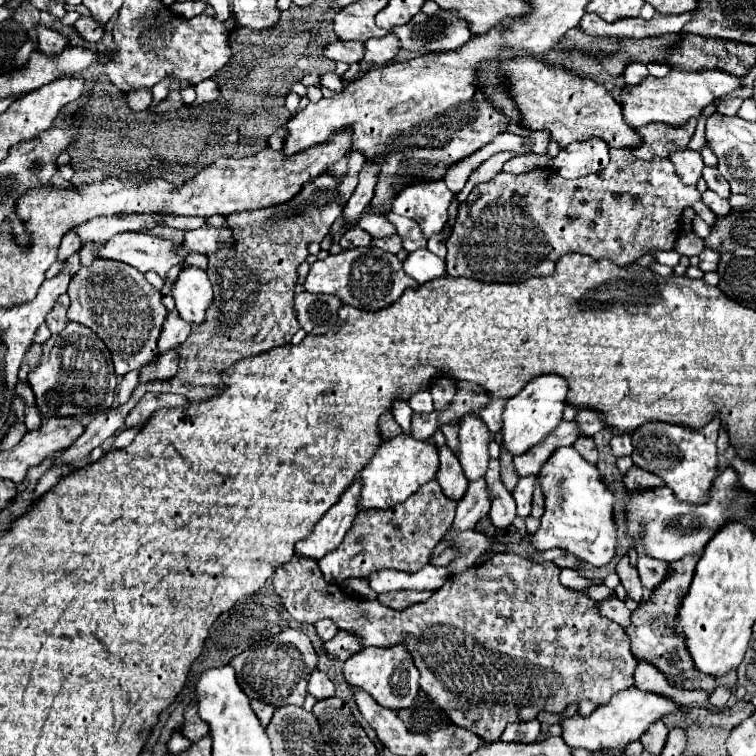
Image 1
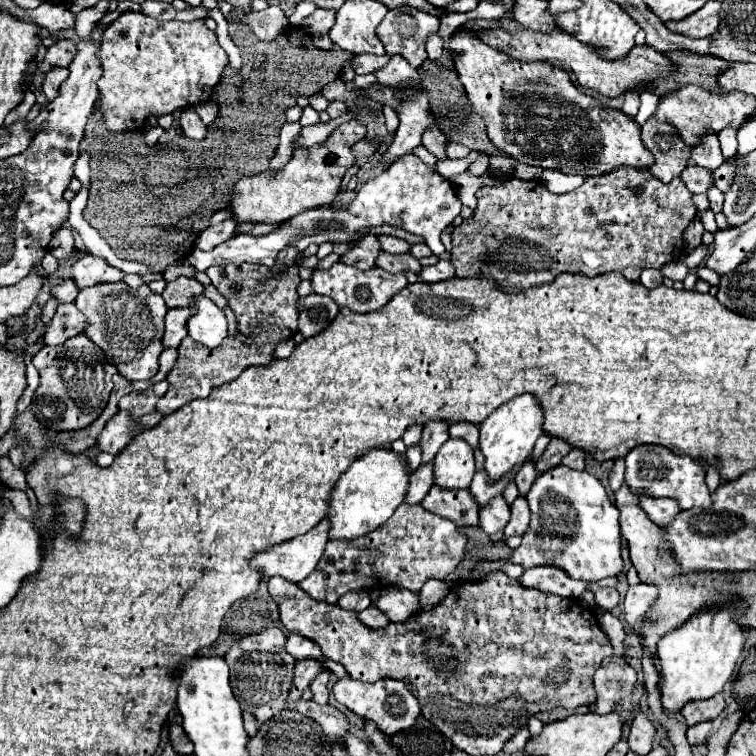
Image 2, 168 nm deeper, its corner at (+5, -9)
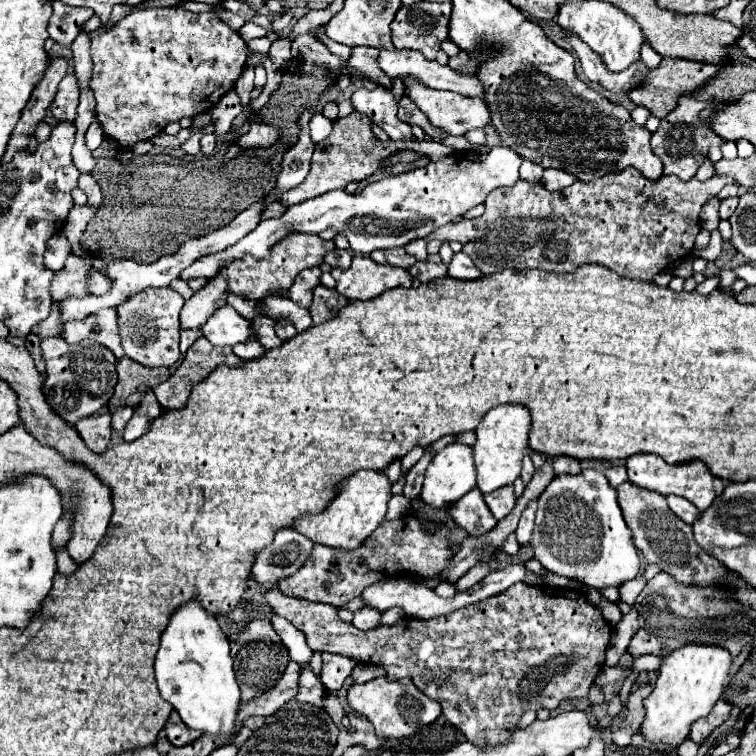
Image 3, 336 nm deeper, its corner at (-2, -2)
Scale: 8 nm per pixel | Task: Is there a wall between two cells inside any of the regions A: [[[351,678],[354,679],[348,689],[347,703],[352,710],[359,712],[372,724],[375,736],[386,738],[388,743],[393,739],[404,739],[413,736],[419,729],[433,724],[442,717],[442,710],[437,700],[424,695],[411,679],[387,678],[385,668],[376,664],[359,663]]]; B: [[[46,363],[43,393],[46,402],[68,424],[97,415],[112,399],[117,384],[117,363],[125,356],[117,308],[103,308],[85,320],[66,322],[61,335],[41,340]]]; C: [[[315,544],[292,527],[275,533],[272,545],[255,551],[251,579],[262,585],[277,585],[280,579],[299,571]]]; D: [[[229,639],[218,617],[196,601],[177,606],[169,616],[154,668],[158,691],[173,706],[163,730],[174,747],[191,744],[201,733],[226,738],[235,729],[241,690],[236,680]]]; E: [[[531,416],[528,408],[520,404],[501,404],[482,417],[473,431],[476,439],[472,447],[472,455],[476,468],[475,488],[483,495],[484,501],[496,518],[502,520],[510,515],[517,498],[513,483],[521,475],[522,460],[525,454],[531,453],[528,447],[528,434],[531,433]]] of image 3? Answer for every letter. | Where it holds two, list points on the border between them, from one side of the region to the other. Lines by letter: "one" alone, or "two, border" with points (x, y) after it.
A: two, border (386, 675), (370, 679), (355, 683)
B: two, border (60, 335), (70, 342), (79, 342), (87, 338), (101, 343), (111, 351), (117, 362)
C: one
D: two, border (173, 711), (190, 728), (200, 733)
E: two, border (512, 485), (498, 487), (483, 495)

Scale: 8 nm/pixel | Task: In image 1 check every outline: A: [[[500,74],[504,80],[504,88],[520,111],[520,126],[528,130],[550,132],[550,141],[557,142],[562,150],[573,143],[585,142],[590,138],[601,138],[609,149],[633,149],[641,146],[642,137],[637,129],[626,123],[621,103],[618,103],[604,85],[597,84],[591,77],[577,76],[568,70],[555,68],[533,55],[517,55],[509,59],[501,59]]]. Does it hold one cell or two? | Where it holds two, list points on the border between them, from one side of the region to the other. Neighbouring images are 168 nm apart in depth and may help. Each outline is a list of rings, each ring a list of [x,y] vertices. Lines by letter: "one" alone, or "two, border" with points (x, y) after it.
A: one

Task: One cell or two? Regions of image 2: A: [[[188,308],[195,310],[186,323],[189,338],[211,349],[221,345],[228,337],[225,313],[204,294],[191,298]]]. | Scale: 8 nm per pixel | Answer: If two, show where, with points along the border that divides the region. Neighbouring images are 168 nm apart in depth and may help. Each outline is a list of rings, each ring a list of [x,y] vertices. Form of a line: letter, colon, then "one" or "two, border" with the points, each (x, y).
A: one

